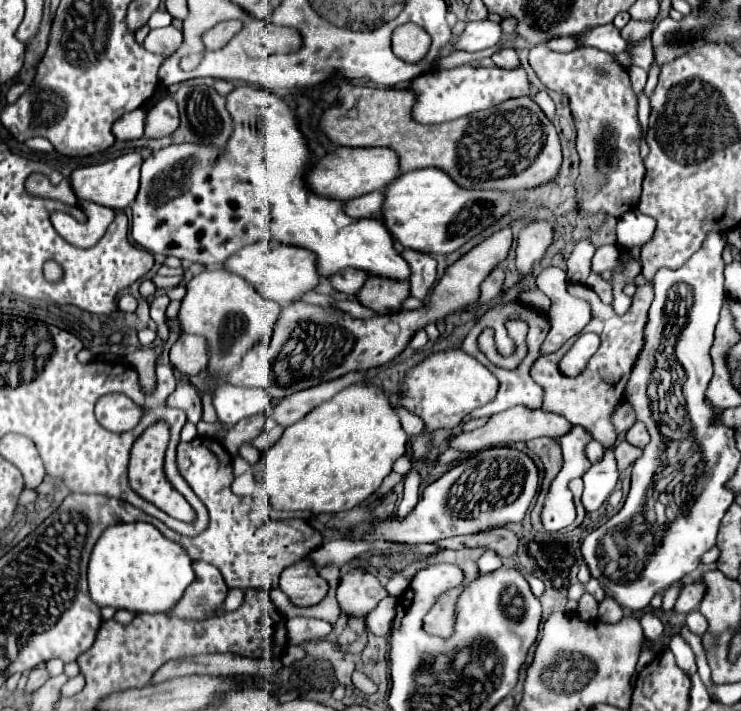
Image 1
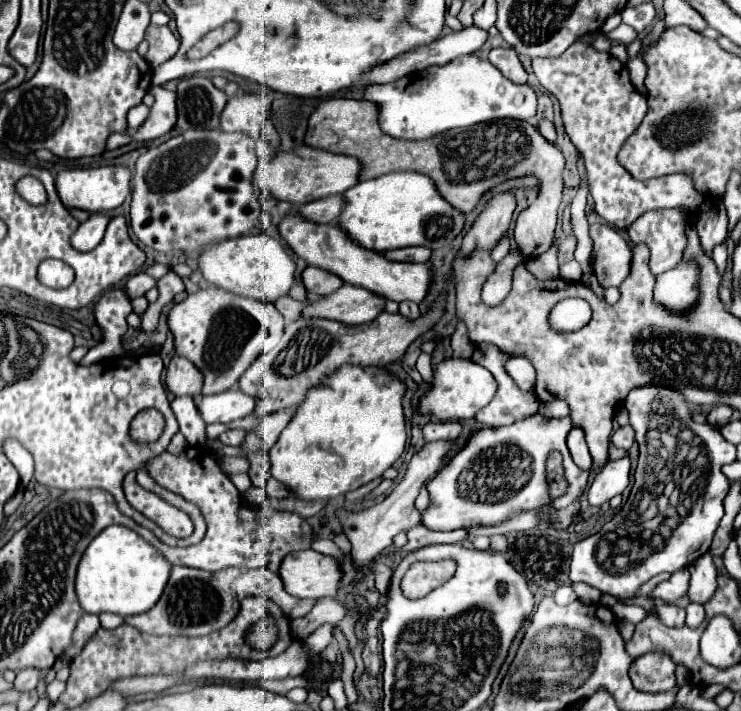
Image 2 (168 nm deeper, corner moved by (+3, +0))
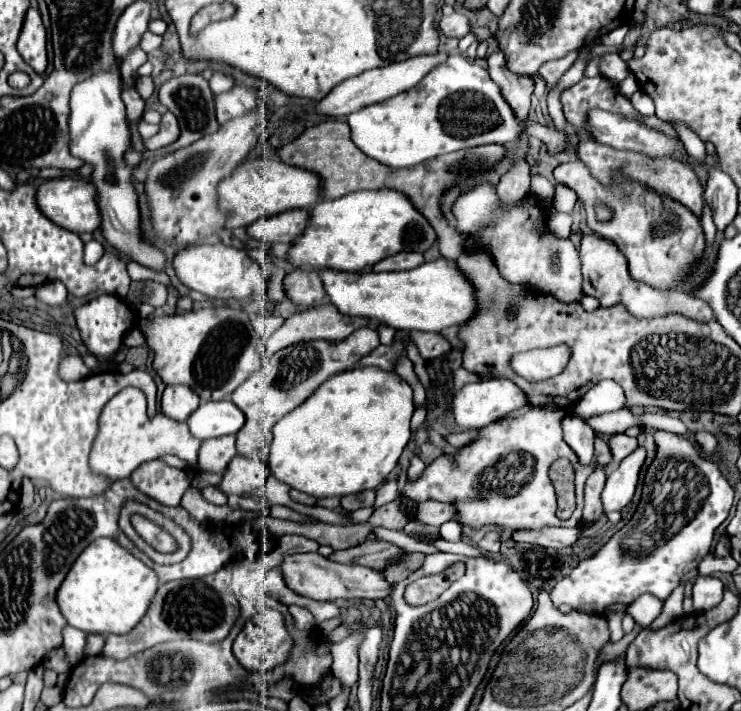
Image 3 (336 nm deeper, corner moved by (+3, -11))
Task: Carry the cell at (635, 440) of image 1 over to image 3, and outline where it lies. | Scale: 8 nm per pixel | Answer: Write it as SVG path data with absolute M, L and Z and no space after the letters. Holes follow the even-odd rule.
M618 433L618 435L612 435L612 437L610 437L608 445L610 445L612 455L614 455L612 463L618 465L624 457L628 457L632 451L636 451L638 441L636 441L636 437L628 437L628 435L624 435L624 433Z

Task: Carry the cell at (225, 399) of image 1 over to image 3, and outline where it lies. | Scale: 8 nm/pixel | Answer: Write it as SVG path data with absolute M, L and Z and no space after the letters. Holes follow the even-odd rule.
M232 401L202 403L186 423L198 439L236 435L244 425L244 413Z

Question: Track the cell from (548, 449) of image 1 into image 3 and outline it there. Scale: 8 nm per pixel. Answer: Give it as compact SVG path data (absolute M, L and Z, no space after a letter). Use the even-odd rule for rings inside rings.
M558 459L550 465L550 481L558 495L558 517L568 519L574 509L574 471L566 459Z

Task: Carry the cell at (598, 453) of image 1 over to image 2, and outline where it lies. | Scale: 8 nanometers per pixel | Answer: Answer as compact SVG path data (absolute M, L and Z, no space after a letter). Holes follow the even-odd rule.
M572 428L570 430L570 434L568 434L568 448L570 448L570 454L572 454L574 462L582 470L590 470L592 458L590 458L590 452L588 452L588 446L586 446L586 440L584 440L584 430L582 428Z

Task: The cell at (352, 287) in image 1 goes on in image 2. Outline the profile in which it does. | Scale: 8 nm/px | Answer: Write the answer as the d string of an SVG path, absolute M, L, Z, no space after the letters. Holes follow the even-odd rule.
M306 266L300 274L302 284L306 286L306 290L314 296L326 296L332 294L334 290L338 290L342 286L342 280L326 270L320 270L316 266Z

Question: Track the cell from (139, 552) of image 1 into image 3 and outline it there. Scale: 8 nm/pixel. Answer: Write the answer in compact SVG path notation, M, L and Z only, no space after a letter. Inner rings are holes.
M114 539L92 541L70 567L56 601L66 621L86 633L128 633L146 615L158 589L158 575Z

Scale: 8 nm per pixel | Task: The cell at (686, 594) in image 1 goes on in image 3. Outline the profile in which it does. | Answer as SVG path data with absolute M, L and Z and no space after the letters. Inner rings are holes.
M698 575L694 581L694 595L692 595L694 609L708 611L716 607L722 601L722 591L724 591L724 585L720 579Z

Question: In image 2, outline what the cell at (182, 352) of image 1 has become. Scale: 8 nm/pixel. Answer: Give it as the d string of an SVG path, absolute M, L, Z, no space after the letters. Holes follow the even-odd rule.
M174 356L166 372L166 388L174 396L200 396L202 392L202 374L200 370L184 358Z

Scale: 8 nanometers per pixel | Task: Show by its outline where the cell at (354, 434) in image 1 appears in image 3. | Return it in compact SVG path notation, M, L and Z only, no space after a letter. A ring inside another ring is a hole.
M360 367L344 371L324 381L292 413L284 415L274 427L270 453L270 473L280 481L312 497L344 497L364 489L376 489L396 467L402 449L410 439L410 419L414 413L412 387L394 371Z

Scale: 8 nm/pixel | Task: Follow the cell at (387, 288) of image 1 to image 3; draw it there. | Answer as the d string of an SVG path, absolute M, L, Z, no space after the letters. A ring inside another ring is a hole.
M330 301L328 303L322 303L322 305L316 305L316 307L310 307L306 311L300 311L292 317L288 317L284 321L284 325L264 343L264 349L262 349L262 355L272 355L276 351L280 351L282 347L288 347L292 343L298 343L298 341L310 341L310 339L328 339L328 341L342 341L346 339L348 335L352 335L356 329L362 329L362 327L368 327L372 325L370 319L366 317L346 317L342 315Z

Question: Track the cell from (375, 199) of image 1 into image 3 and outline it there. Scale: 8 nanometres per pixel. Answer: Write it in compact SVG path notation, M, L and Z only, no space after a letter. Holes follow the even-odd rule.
M292 209L272 219L260 219L248 227L248 233L264 243L294 243L308 227L310 213L306 209Z

